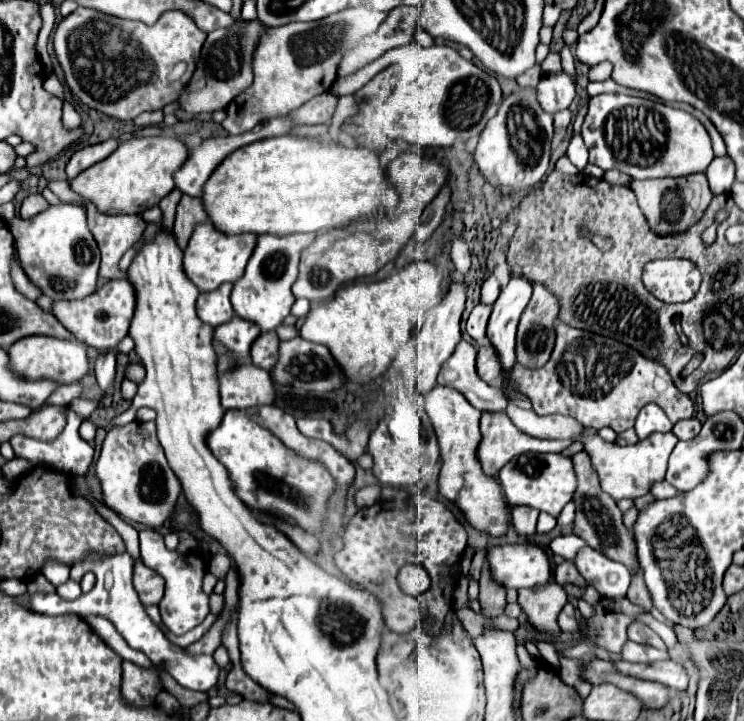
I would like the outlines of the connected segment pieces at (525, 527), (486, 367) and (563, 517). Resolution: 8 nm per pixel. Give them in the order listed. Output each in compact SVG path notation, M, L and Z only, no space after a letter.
M530 506L512 508L512 526L516 528L518 534L532 536L536 532L536 520L538 520L536 508L530 508Z
M482 340L482 342L476 342L476 348L478 348L478 358L476 358L478 376L486 384L498 386L498 382L502 380L502 368L498 364L498 358L496 358L492 344L488 340Z
M570 501L561 511L558 519L557 519L557 525L559 526L566 526L571 524L574 521L576 514L576 505L574 504L574 501Z

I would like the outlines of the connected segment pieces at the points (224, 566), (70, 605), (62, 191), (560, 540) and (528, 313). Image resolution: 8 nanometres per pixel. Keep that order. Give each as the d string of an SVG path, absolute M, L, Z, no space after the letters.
M210 554L210 558L208 558L208 570L214 572L214 576L218 580L222 580L226 576L226 572L230 570L230 558L226 554Z
M128 552L114 554L108 558L96 558L96 554L92 554L92 558L78 562L70 570L70 578L74 582L80 582L86 572L100 574L100 580L96 580L94 588L88 594L82 594L80 598L76 598L72 602L62 600L58 594L32 594L32 610L40 612L40 614L48 614L48 616L58 616L58 614L78 614L82 618L92 616L92 614L104 616L106 620L110 620L116 626L118 634L128 642L130 648L144 652L156 666L164 666L166 672L180 686L184 686L188 690L210 690L216 684L220 670L212 656L190 654L186 648L174 646L162 634L162 630L158 630L158 626L150 620L150 616L144 610L144 604L138 600L138 594L132 586L132 558Z
M50 180L48 188L60 198L60 200L72 200L72 202L84 202L78 194L74 194L68 186L68 182L58 182L58 180Z
M566 534L566 536L558 536L550 542L550 550L566 560L572 560L580 548L584 548L586 542L582 542L582 538L578 538L576 534Z
M534 284L534 294L522 312L518 324L518 342L516 342L516 358L522 366L542 368L554 346L554 324L560 306L552 292L548 292L542 284Z

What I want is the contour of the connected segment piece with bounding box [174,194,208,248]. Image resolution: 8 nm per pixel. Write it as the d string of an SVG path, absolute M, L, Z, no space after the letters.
M182 194L178 208L176 208L176 222L174 222L174 234L178 238L178 246L184 248L190 240L190 234L194 230L194 226L198 226L200 222L206 222L208 216L202 208L200 198L192 198Z

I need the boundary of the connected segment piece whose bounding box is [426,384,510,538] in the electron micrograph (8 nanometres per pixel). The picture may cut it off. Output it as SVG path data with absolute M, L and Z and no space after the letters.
M436 386L426 394L426 412L432 420L432 426L438 436L438 448L442 458L442 468L438 476L438 492L450 500L466 518L466 522L478 532L502 538L510 528L510 508L504 498L502 486L494 476L486 476L482 464L476 456L478 446L482 442L480 434L480 412L472 408L472 404L450 386Z

